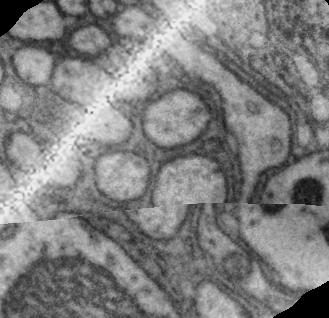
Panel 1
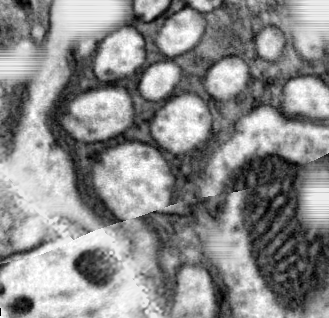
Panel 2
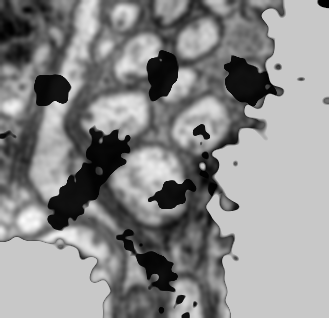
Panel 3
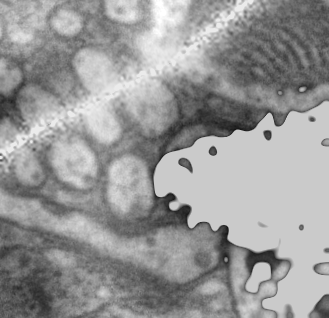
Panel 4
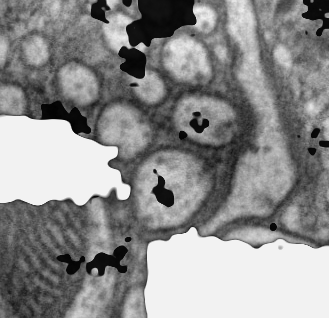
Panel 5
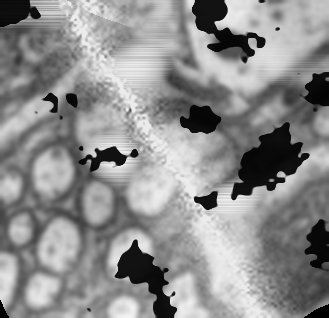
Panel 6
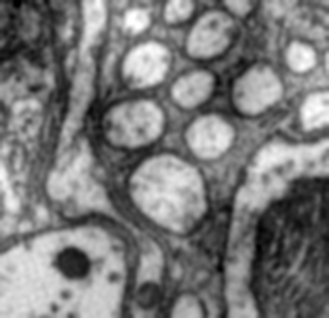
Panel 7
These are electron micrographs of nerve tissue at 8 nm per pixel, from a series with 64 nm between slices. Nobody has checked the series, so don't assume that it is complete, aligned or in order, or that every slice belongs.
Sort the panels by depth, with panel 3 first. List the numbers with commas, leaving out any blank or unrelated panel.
3, 2, 5, 4, 1, 7, 6

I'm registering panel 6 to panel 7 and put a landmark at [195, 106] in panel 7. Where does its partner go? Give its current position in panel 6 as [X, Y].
[112, 194]

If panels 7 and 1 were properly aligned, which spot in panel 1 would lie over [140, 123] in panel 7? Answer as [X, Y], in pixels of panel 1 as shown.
[169, 126]

